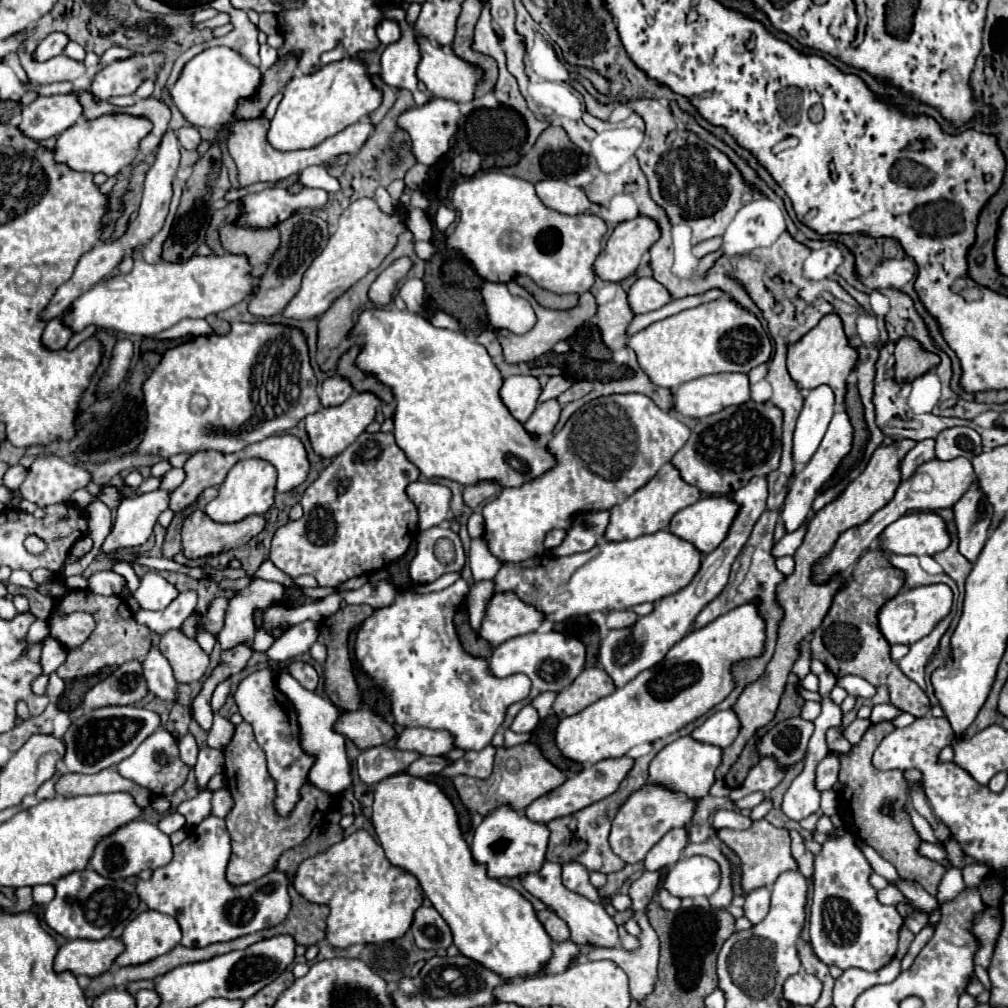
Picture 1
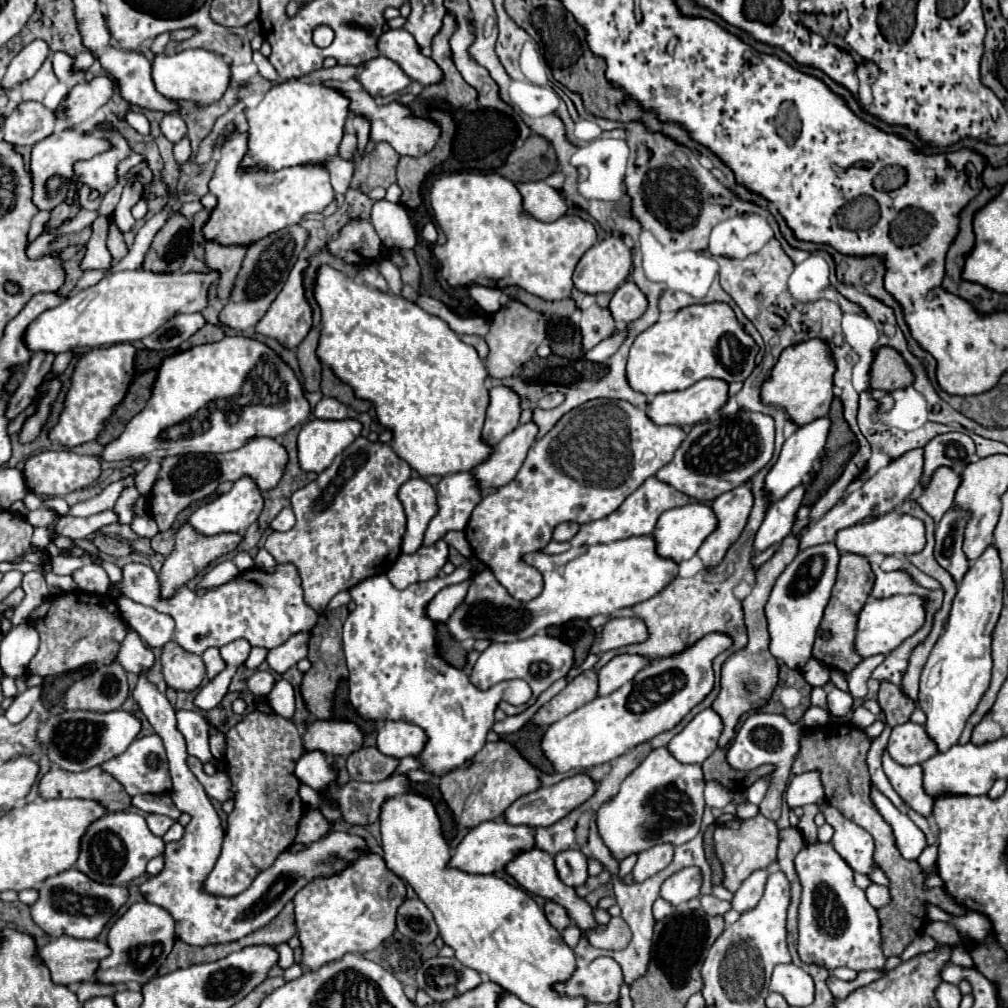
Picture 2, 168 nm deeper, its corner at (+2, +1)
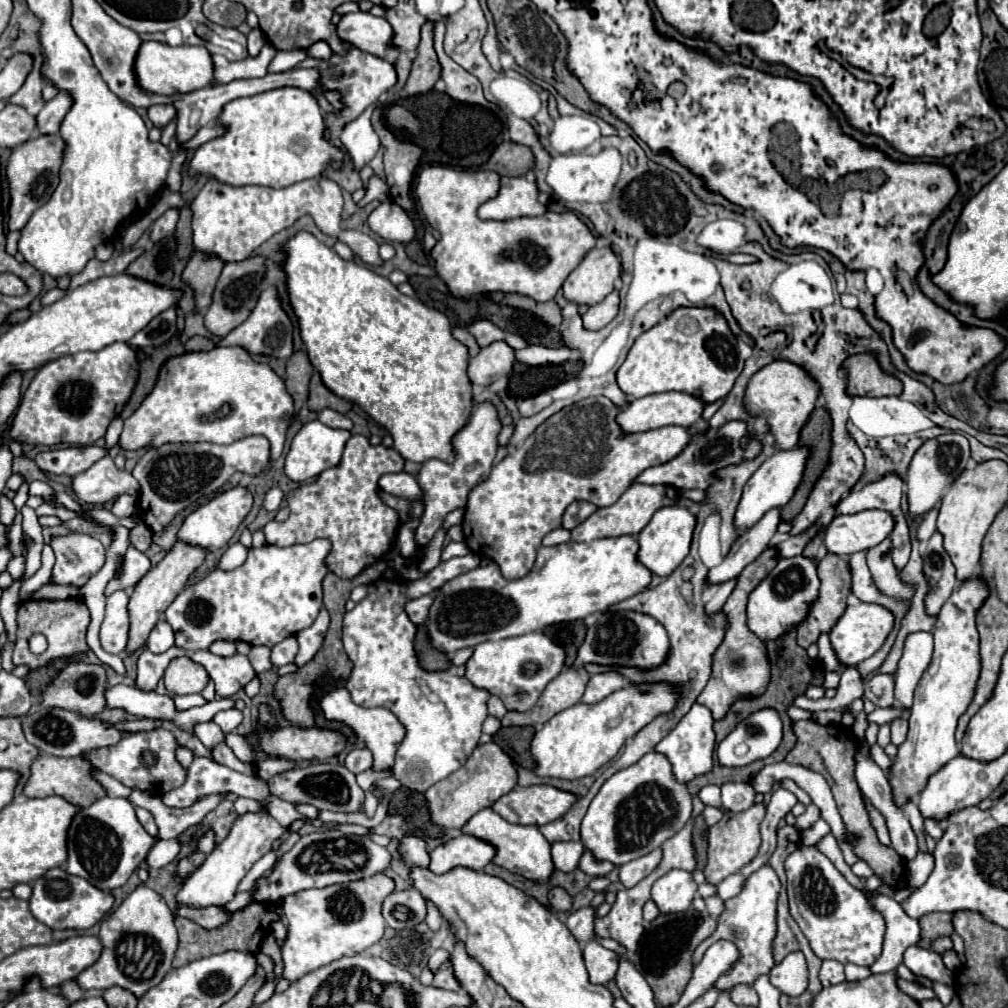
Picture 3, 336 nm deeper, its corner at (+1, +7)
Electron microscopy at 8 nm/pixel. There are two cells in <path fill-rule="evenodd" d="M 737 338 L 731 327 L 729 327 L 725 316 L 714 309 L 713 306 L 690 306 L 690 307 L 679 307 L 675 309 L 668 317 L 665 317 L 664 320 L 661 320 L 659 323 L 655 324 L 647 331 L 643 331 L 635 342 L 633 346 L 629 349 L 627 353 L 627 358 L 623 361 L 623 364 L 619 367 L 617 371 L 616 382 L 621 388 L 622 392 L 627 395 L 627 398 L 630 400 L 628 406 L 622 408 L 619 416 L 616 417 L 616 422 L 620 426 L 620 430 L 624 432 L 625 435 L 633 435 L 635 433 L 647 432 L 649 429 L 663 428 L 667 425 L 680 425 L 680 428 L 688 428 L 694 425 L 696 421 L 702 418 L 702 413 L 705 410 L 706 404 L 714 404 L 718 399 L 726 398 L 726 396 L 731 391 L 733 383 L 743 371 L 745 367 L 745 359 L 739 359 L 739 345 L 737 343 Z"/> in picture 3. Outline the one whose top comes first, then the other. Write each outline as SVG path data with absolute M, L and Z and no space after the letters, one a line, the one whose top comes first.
M713 306L679 307L635 339L617 371L616 382L629 400L639 400L652 393L686 392L700 396L704 404L714 404L718 399L726 398L745 367L746 360L739 359L737 338L725 316Z
M686 392L652 393L651 396L641 397L639 400L630 400L628 406L622 408L616 422L625 435L647 432L649 429L663 428L667 425L680 425L680 428L688 428L702 418L706 404L700 396Z

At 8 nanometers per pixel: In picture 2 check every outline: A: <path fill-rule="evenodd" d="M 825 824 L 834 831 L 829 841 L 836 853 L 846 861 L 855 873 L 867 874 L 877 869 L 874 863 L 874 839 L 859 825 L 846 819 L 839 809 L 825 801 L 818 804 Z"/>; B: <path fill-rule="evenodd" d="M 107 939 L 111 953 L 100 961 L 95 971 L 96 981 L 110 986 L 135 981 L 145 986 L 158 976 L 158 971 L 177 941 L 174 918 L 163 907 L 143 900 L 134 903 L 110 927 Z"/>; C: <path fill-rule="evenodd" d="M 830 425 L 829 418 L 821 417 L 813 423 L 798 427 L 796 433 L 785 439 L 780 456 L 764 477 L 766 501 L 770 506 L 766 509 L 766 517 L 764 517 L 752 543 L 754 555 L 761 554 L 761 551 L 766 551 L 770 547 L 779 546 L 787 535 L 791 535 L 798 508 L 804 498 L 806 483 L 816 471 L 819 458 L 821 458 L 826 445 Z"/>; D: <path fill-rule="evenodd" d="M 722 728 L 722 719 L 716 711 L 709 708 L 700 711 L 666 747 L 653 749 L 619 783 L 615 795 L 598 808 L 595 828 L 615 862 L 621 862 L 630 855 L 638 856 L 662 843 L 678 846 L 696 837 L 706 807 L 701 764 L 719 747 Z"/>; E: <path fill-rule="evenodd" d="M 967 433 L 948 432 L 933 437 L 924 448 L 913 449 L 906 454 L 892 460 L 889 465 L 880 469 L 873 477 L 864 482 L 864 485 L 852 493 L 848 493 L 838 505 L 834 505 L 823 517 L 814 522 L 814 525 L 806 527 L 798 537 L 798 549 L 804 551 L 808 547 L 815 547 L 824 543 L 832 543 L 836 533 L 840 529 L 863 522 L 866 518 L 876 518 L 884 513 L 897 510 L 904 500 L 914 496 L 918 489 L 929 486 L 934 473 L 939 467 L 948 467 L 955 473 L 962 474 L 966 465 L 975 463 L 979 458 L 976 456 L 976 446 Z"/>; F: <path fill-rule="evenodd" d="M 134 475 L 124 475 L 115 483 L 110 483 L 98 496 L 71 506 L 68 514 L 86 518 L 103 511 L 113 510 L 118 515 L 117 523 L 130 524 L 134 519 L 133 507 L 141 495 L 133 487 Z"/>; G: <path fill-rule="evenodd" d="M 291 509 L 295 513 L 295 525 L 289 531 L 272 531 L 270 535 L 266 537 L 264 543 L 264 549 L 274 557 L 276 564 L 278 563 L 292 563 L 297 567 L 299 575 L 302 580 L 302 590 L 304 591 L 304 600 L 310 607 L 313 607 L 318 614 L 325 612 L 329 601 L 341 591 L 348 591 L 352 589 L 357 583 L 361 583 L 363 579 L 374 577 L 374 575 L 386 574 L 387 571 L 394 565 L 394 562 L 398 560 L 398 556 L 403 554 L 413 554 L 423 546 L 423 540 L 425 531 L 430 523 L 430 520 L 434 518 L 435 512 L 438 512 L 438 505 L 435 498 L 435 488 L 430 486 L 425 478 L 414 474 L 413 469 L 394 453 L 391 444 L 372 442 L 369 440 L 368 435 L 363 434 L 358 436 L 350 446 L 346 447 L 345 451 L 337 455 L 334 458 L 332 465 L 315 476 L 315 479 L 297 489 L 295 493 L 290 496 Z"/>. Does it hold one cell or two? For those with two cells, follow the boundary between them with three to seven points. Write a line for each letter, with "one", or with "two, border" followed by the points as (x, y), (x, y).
A: one
B: one
C: two, border (805, 483), (790, 490), (770, 505)
D: two, border (666, 747), (679, 762), (700, 764)
E: two, border (923, 448), (923, 465), (921, 477), (918, 480), (918, 488)
F: two, border (132, 486), (128, 485), (119, 494), (113, 509)
G: two, border (414, 474), (397, 489), (397, 498), (406, 520), (400, 543), (402, 554)

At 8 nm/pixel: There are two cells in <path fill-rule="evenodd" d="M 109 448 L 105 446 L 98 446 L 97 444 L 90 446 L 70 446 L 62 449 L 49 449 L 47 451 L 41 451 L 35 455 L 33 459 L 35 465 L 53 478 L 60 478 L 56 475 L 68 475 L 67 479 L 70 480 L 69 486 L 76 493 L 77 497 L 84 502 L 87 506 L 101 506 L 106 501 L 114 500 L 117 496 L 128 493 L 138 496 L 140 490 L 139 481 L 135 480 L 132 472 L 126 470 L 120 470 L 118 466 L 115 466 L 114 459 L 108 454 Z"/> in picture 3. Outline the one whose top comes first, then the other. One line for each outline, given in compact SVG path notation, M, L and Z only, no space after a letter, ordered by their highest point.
M70 446L62 449L49 449L41 451L33 459L35 465L53 478L60 478L56 475L68 475L67 479L76 477L78 473L84 473L96 461L99 461L104 454L108 454L109 448L98 446Z
M104 454L84 473L72 477L69 486L86 506L101 506L123 493L138 496L140 490L132 472L120 470L109 454Z

